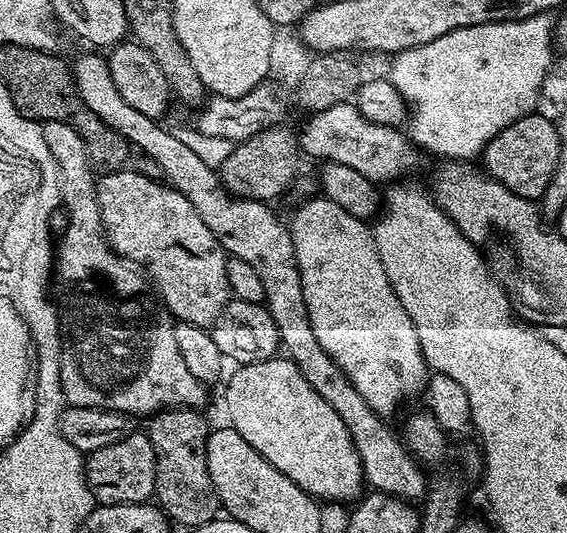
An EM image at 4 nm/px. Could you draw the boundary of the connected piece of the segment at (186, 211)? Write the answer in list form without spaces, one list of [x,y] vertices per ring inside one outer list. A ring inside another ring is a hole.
[[[131,167],[100,176],[97,199],[108,244],[120,256],[146,266],[160,301],[174,320],[214,326],[227,302],[232,300],[227,274],[229,257],[213,231],[205,227],[193,203],[169,184],[147,178]]]

